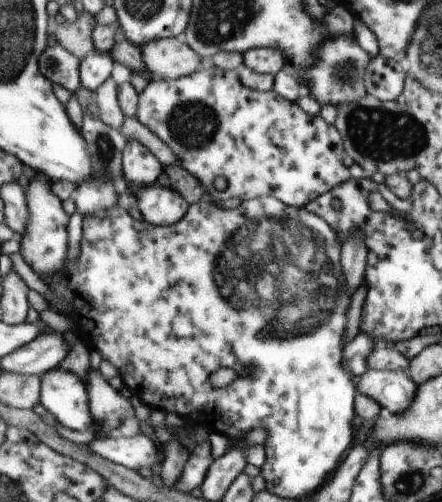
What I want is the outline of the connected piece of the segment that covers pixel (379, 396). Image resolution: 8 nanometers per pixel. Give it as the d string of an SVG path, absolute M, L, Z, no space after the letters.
M368 370L355 379L356 391L372 398L383 412L402 414L414 400L415 383L402 370Z

